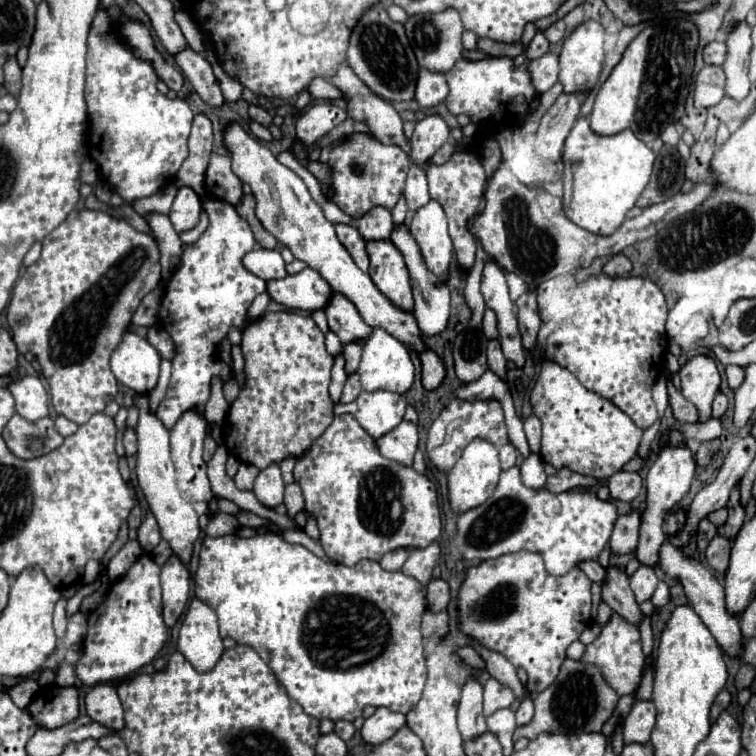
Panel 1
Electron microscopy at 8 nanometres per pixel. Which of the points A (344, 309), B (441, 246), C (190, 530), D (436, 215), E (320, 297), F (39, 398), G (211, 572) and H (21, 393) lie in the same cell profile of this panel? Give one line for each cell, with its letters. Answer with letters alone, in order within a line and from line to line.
A
B D
C
E
F H
G

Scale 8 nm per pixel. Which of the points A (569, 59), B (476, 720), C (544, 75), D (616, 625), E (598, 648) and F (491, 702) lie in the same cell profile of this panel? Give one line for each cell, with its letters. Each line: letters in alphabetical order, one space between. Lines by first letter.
A
B
C
D E
F

